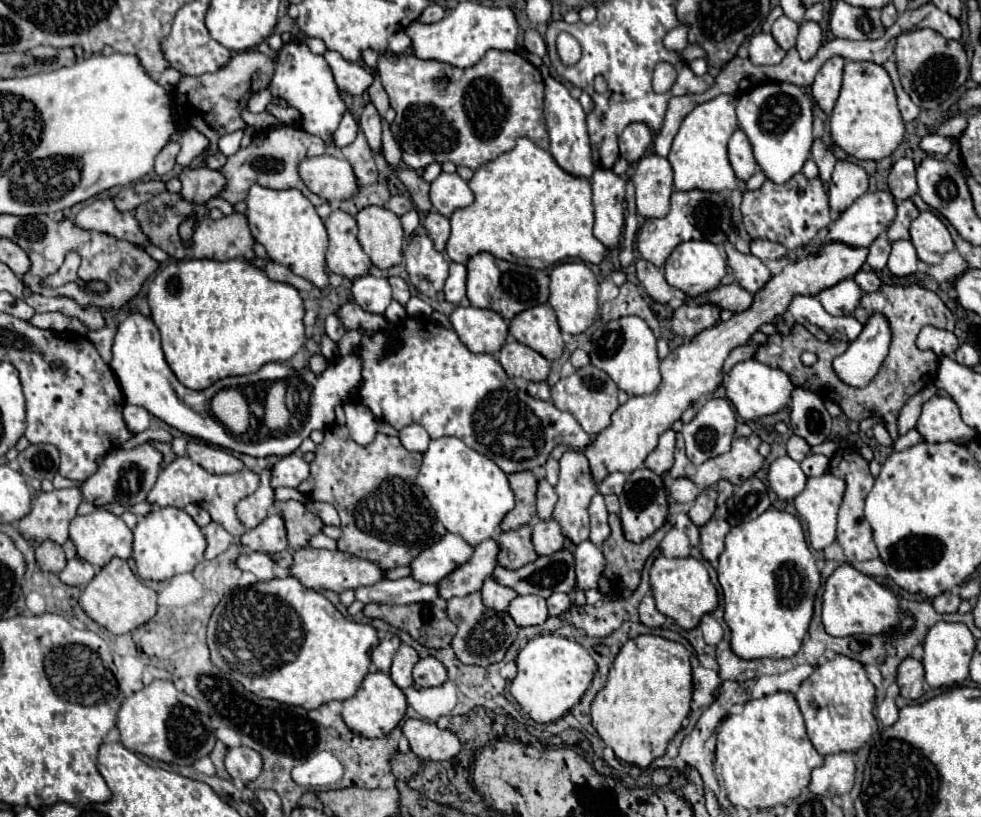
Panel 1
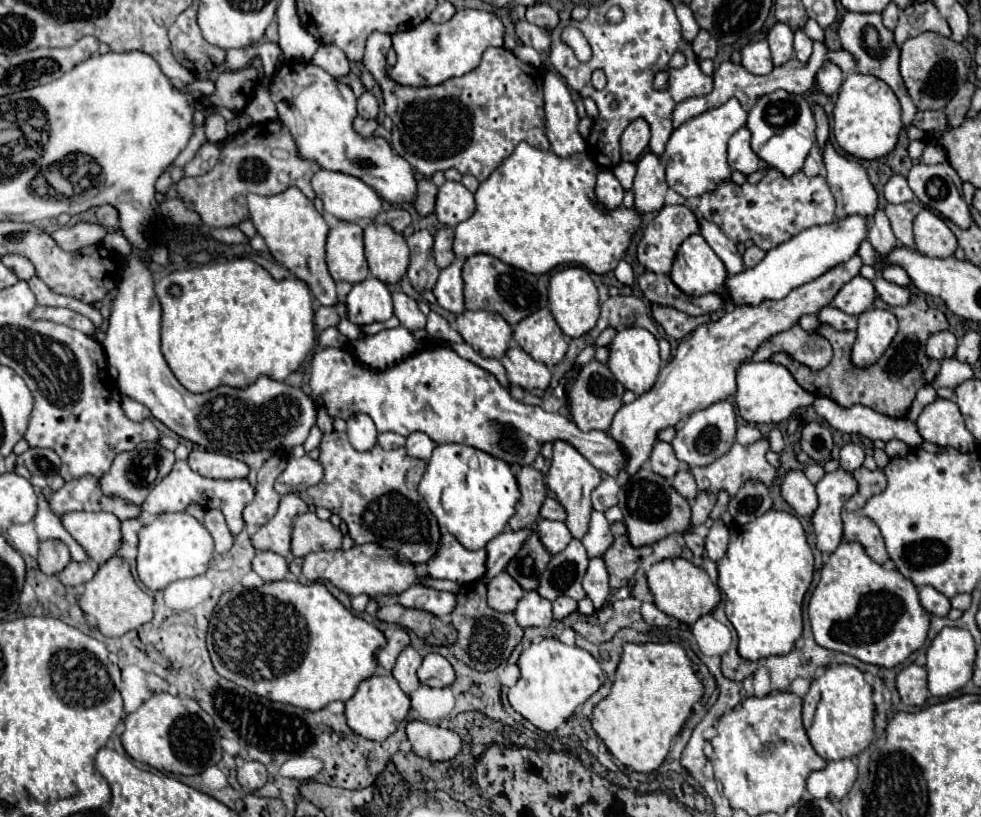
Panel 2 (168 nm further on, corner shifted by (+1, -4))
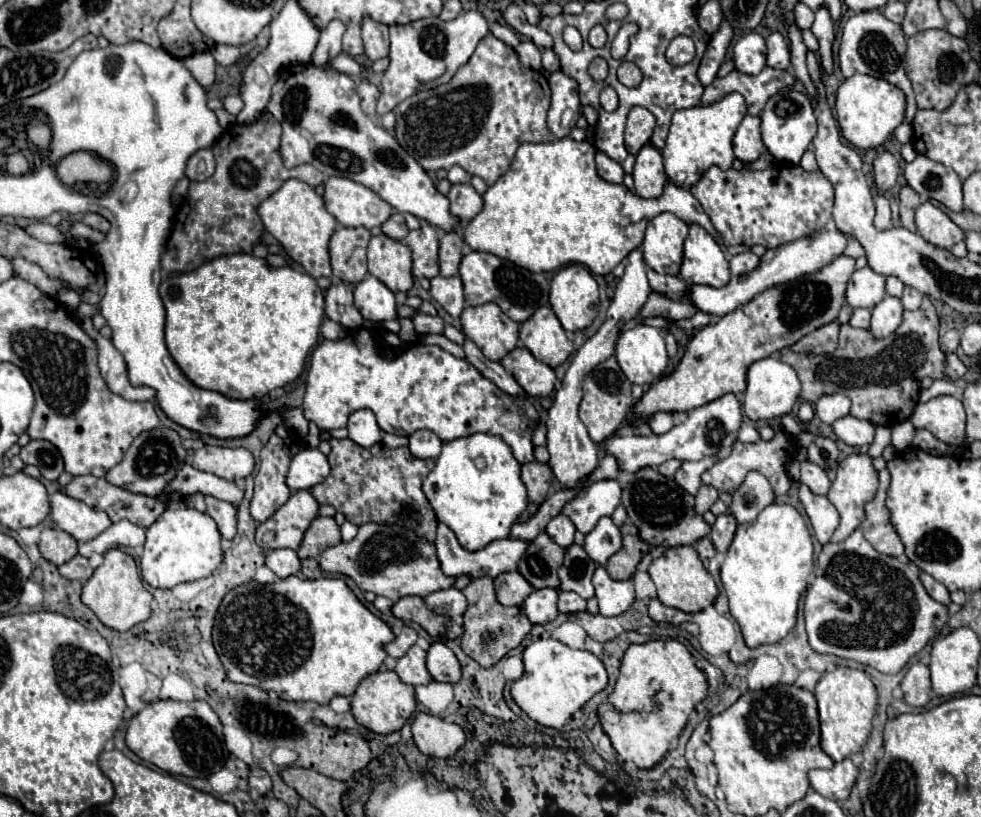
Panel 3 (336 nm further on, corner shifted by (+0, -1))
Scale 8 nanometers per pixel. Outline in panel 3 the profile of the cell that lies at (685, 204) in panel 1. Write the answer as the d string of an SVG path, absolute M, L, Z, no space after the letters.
M661 212L655 216L643 240L643 258L657 274L679 274L683 260L683 240L687 238L689 226L671 212Z

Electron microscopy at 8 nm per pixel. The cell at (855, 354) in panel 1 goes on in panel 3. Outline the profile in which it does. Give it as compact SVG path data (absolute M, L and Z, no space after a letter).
M885 296L871 312L871 328L869 332L873 334L873 338L887 338L891 336L897 326L901 324L901 302L899 298L893 296Z

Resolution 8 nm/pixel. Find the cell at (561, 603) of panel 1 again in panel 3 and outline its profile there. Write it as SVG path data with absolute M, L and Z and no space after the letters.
M559 592L557 608L559 608L559 612L583 612L585 600L581 596L577 596L575 592Z

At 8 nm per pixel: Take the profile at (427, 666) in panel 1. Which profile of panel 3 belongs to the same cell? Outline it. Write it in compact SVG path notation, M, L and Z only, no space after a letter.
M435 642L427 650L427 672L437 682L459 682L461 680L461 668L455 658L455 654L443 644Z

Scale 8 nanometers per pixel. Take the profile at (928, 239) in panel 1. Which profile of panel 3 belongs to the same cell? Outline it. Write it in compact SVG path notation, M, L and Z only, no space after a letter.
M925 202L917 208L915 224L917 224L919 236L923 236L933 246L939 246L945 250L951 250L957 242L965 238L961 228L957 228L957 224L953 224L951 218L931 202Z

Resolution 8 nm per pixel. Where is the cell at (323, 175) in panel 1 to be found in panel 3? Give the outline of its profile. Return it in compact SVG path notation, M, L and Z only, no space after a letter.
M331 176L323 186L327 212L335 216L335 220L343 226L365 226L369 230L379 228L393 212L391 206L381 200L381 196L349 178Z

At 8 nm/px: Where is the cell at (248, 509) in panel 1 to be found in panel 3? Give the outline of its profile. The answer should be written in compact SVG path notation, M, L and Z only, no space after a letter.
M273 436L261 450L261 466L255 476L255 494L251 500L251 516L265 522L289 498L285 476L289 470L291 454L285 440Z

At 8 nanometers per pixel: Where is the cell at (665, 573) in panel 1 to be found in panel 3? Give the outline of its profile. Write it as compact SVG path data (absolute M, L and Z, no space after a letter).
M677 546L677 548L669 548L663 556L659 556L657 560L651 562L649 566L649 576L657 586L657 596L665 606L683 610L687 614L695 614L701 612L703 608L711 606L717 598L717 584L711 578L711 574L705 570L705 566L701 564L695 548L691 546Z

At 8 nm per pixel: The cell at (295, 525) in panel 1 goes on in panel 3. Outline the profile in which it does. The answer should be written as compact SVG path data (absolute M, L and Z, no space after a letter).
M317 516L311 526L307 528L303 542L297 550L297 556L303 558L317 558L323 550L327 550L329 546L335 546L341 542L341 532L339 526L333 518L325 518L325 516Z

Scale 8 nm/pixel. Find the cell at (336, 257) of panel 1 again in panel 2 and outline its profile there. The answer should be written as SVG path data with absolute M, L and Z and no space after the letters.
M340 221L330 229L326 241L326 263L334 281L360 283L368 277L362 233L362 225L350 221Z

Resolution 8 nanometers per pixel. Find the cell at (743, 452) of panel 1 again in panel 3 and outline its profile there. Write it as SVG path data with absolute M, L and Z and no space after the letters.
M777 428L777 436L773 440L769 440L769 442L763 442L763 440L759 440L755 444L735 442L731 454L725 456L725 458L721 458L721 460L717 460L709 470L705 470L703 476L701 476L701 480L703 480L703 484L713 486L719 492L733 494L741 486L741 482L745 480L747 472L757 470L757 472L761 472L771 482L775 494L779 496L779 494L785 494L789 490L789 484L791 484L791 480L789 480L789 476L785 472L785 464L793 456L793 452L795 452L795 444L793 444L791 436L787 436L781 428Z

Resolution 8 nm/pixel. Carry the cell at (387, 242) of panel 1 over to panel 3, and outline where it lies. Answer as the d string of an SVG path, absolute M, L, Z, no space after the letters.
M383 232L371 236L367 246L367 262L369 274L379 278L389 290L407 292L413 286L411 252L403 242L389 238Z

